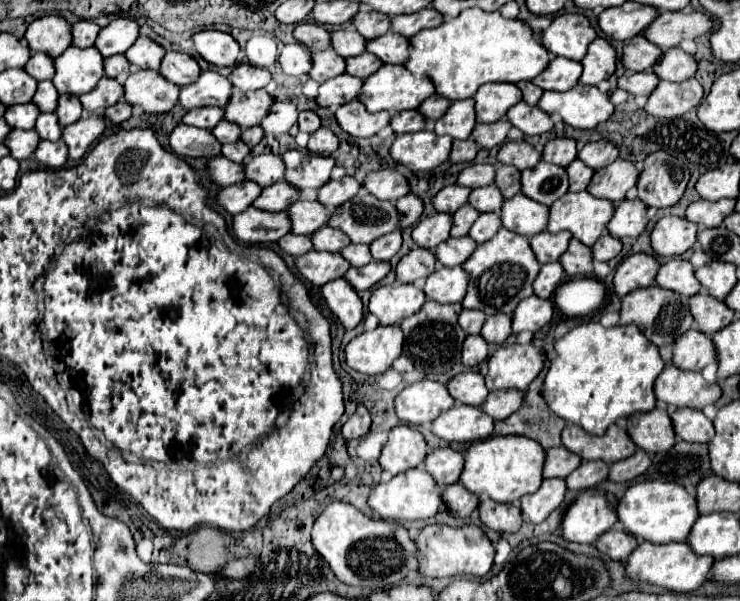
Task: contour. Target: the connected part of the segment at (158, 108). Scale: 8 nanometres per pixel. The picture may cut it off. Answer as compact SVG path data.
M139 69L131 73L123 87L125 87L123 99L131 105L143 107L147 113L167 113L179 103L179 85L171 85L171 81L167 81L159 71L153 69Z

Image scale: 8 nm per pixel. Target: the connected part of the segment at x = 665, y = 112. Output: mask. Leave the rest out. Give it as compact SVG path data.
M693 77L681 83L661 81L651 93L645 111L653 117L679 117L697 107L703 99L703 87Z

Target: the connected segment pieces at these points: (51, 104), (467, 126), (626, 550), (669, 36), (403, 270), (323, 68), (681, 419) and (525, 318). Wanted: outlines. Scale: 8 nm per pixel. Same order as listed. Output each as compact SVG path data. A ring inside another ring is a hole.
M41 81L37 87L37 93L33 97L33 103L39 105L41 111L55 111L57 109L59 93L51 81Z
M473 99L453 101L447 113L441 119L437 119L435 133L451 135L453 139L469 139L475 125L477 125L477 115Z
M611 529L597 539L597 549L615 561L625 561L635 547L637 539L631 537L631 533L627 533L625 529Z
M679 11L679 13L659 13L657 19L645 29L645 37L661 49L677 47L681 39L695 39L713 29L711 17L701 11Z
M415 247L397 265L397 279L401 283L419 283L435 269L435 255L429 249Z
M325 49L325 51L319 51L319 53L313 53L313 67L309 71L309 75L323 83L331 77L337 77L345 73L345 59L339 57L337 53L333 53L333 49Z
M681 407L671 413L671 419L673 419L677 437L681 437L689 443L695 443L695 441L709 443L711 437L715 435L715 425L709 417L703 415L703 411Z
M527 297L523 299L515 313L513 313L513 333L521 331L539 331L543 325L547 325L553 317L553 303L551 299L541 297Z

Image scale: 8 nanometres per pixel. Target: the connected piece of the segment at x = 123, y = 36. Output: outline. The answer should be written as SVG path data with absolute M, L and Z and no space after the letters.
M117 17L107 27L101 29L95 47L103 57L125 53L139 37L139 23L129 17Z

